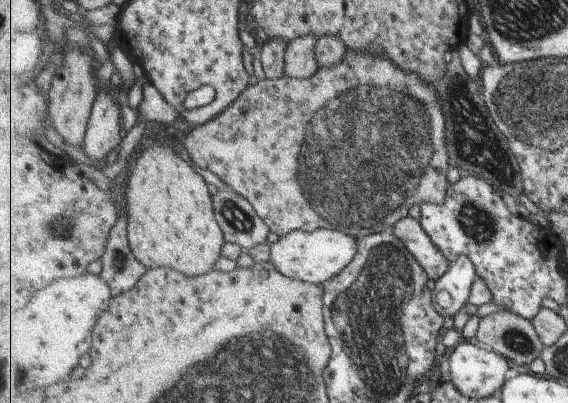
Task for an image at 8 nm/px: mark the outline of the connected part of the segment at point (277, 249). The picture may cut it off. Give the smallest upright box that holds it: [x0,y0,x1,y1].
[270,228,358,285]

